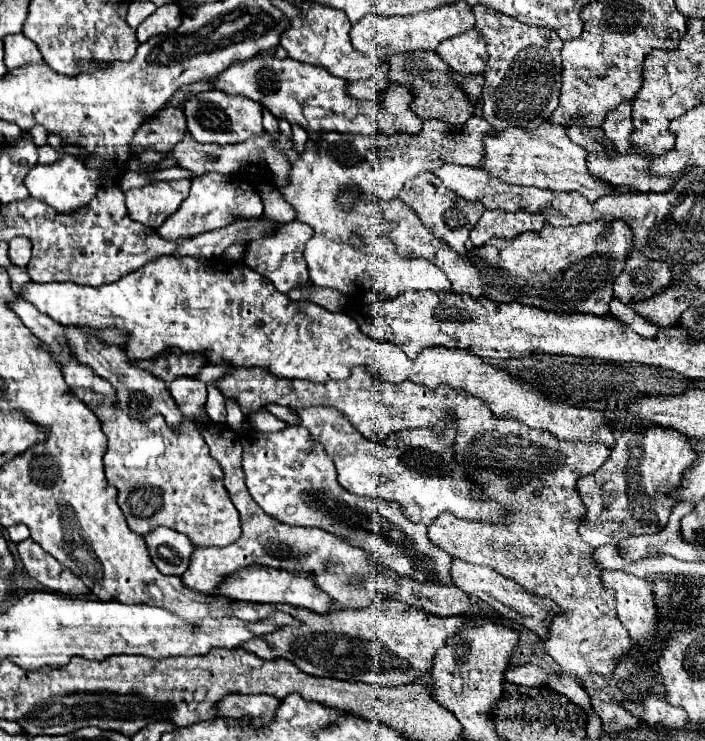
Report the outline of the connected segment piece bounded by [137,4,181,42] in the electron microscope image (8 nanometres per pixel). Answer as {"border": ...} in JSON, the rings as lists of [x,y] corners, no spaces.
{"border":[[[167,4],[167,6],[157,8],[157,12],[153,12],[149,20],[145,20],[137,28],[137,38],[139,42],[145,42],[151,36],[157,36],[159,32],[171,32],[179,24],[181,24],[181,8],[175,4]]]}

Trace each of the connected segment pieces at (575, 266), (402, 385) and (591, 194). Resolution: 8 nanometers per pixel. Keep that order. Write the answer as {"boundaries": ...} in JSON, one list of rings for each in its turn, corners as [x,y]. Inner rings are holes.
{"boundaries":[[[[399,198],[381,200],[381,216],[385,216],[385,220],[395,224],[395,228],[389,232],[389,240],[393,240],[393,244],[397,246],[397,254],[405,258],[425,258],[435,266],[439,266],[451,280],[455,294],[469,294],[471,298],[489,296],[489,300],[507,302],[507,304],[517,300],[523,306],[533,306],[557,314],[589,312],[601,316],[609,312],[609,302],[613,298],[613,280],[621,274],[625,266],[627,250],[631,248],[631,236],[633,236],[633,232],[623,222],[613,222],[611,228],[607,230],[609,236],[603,234],[605,224],[601,220],[579,224],[577,228],[553,228],[551,224],[545,224],[541,232],[525,232],[513,240],[493,238],[489,240],[489,244],[483,244],[481,248],[469,248],[467,256],[463,258],[455,250],[451,250],[443,240],[435,238],[421,224],[415,210],[409,208]]],[[[235,368],[229,370],[219,378],[215,384],[221,390],[225,398],[233,398],[237,406],[241,408],[243,416],[249,416],[251,412],[263,410],[267,404],[281,404],[295,410],[309,408],[309,406],[331,406],[347,416],[347,420],[369,440],[383,440],[389,436],[389,432],[401,432],[401,430],[413,430],[413,428],[439,428],[445,424],[455,422],[457,434],[453,438],[453,456],[457,464],[463,464],[463,468],[469,472],[471,480],[475,482],[473,498],[489,498],[499,502],[507,514],[499,522],[485,522],[485,520],[461,520],[453,516],[451,512],[443,512],[437,516],[437,520],[427,528],[427,536],[433,544],[437,544],[441,550],[451,554],[453,558],[481,564],[497,570],[505,578],[515,580],[525,590],[529,590],[535,596],[551,598],[555,604],[563,608],[559,616],[551,620],[551,632],[549,638],[543,640],[549,656],[555,658],[555,662],[575,678],[583,678],[591,672],[611,676],[615,666],[619,664],[617,658],[631,652],[631,640],[627,636],[627,630],[617,620],[615,608],[613,608],[613,590],[607,590],[601,586],[601,568],[597,568],[591,560],[591,546],[585,544],[579,538],[579,526],[583,522],[585,506],[575,490],[577,478],[595,472],[607,458],[611,448],[597,442],[573,442],[573,440],[555,440],[555,436],[549,436],[549,432],[525,428],[525,424],[517,420],[497,420],[481,400],[465,396],[465,392],[449,390],[445,386],[439,386],[437,390],[425,388],[415,382],[399,382],[399,384],[387,384],[373,374],[365,372],[367,368],[353,368],[351,376],[347,380],[329,380],[323,386],[313,384],[307,380],[285,380],[275,378],[269,372],[261,372],[261,368]]],[[[545,122],[531,132],[523,128],[509,128],[505,132],[499,132],[495,138],[485,138],[485,146],[487,154],[485,154],[485,164],[481,168],[487,170],[489,176],[501,178],[507,184],[537,186],[557,192],[579,192],[589,202],[613,194],[611,184],[597,180],[597,176],[593,176],[587,170],[585,164],[587,152],[569,140],[563,126]]]]}

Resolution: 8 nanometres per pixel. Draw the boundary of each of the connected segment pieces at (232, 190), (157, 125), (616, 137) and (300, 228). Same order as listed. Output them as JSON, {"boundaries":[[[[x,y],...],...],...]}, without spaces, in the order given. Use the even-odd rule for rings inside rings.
{"boundaries":[[[[211,172],[209,176],[197,176],[197,180],[193,180],[191,194],[187,196],[187,200],[181,204],[181,208],[173,216],[169,216],[161,224],[161,228],[157,228],[157,232],[165,240],[191,238],[191,236],[197,236],[209,230],[229,226],[231,222],[239,218],[253,218],[261,214],[263,214],[263,204],[259,200],[257,190],[251,184],[243,184],[237,178],[217,176]]],[[[165,108],[157,114],[157,118],[141,124],[141,128],[133,136],[133,144],[129,144],[133,154],[143,152],[145,148],[153,148],[153,152],[173,152],[173,144],[181,142],[181,136],[187,132],[185,114],[179,108]]],[[[625,102],[625,104],[617,106],[613,112],[609,112],[607,120],[603,124],[603,130],[605,130],[605,136],[609,140],[613,140],[619,154],[635,154],[635,148],[629,142],[629,136],[633,132],[631,102]]],[[[297,220],[283,224],[279,228],[279,232],[275,232],[271,238],[255,240],[255,242],[247,244],[245,266],[253,268],[261,276],[269,278],[275,284],[275,288],[283,294],[287,294],[289,290],[293,290],[297,286],[309,284],[309,272],[307,272],[307,264],[305,264],[305,258],[303,258],[303,250],[305,250],[309,236],[313,236],[313,230],[307,224],[301,224]]]]}

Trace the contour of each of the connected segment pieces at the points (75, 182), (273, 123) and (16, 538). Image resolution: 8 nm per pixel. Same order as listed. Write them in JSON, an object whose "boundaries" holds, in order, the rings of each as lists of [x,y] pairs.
{"boundaries":[[[[65,154],[53,164],[35,164],[25,178],[25,186],[33,198],[49,204],[57,210],[57,214],[73,214],[89,204],[103,184],[101,172],[93,172],[93,168],[85,168],[85,162],[81,162],[79,158]]],[[[263,110],[263,128],[265,128],[269,134],[273,134],[273,140],[277,140],[277,132],[279,132],[279,128],[277,128],[277,118],[275,118],[271,112],[267,112],[267,110]]],[[[23,524],[13,525],[7,528],[7,533],[9,538],[15,543],[20,543],[30,536],[29,529]]]]}

